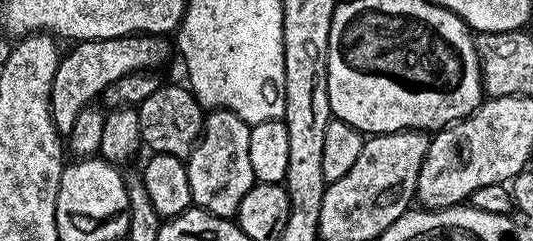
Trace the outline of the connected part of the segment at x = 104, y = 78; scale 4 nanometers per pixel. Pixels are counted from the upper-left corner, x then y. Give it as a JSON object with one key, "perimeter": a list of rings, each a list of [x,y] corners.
{"perimeter":[[[125,35],[111,39],[84,39],[73,44],[70,52],[63,54],[52,77],[50,112],[59,136],[69,136],[78,114],[91,106],[112,81],[128,77],[133,71],[154,71],[162,67],[172,55],[172,43],[161,35]]]}

